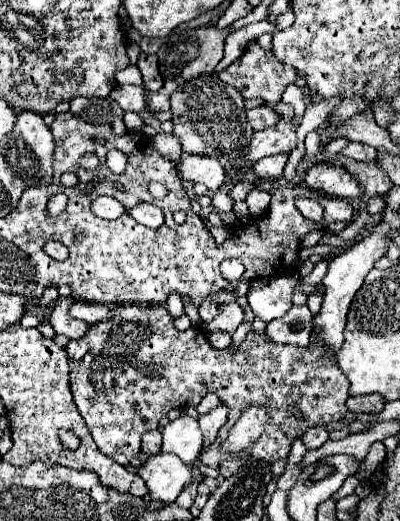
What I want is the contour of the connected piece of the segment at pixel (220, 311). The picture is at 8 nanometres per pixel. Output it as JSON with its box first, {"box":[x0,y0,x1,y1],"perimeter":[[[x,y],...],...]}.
{"box":[205,303,243,331],"perimeter":[[[223,303],[217,307],[217,317],[205,325],[207,331],[235,331],[243,321],[243,309],[239,303]]]}

